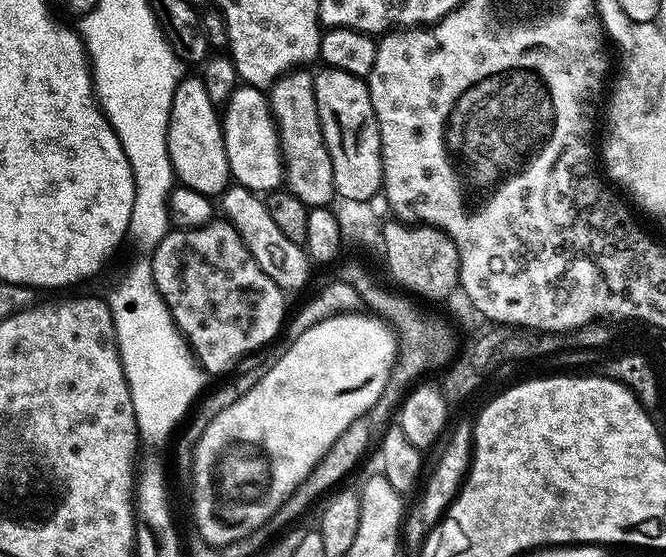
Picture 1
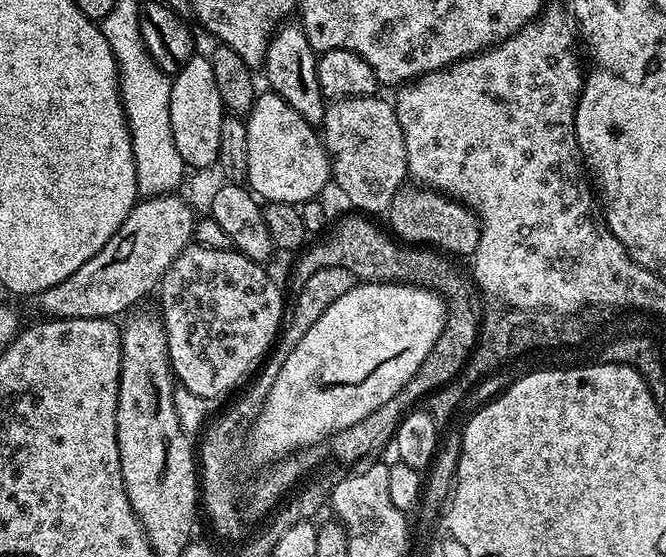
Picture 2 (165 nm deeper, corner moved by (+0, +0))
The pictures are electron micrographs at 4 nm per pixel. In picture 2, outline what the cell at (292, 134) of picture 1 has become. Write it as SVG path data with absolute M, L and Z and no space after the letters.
M284 22L272 34L262 69L263 75L268 75L267 87L294 106L294 110L298 110L298 114L302 114L306 122L313 126L323 125L326 107L326 97L318 86L317 55L303 27L296 22Z

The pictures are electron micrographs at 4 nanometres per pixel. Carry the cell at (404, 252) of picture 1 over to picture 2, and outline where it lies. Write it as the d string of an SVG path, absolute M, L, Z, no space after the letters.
M412 182L405 183L394 194L394 202L390 202L386 219L387 227L397 240L413 246L434 248L453 258L470 258L480 237L480 222L471 208L435 188L417 186Z

